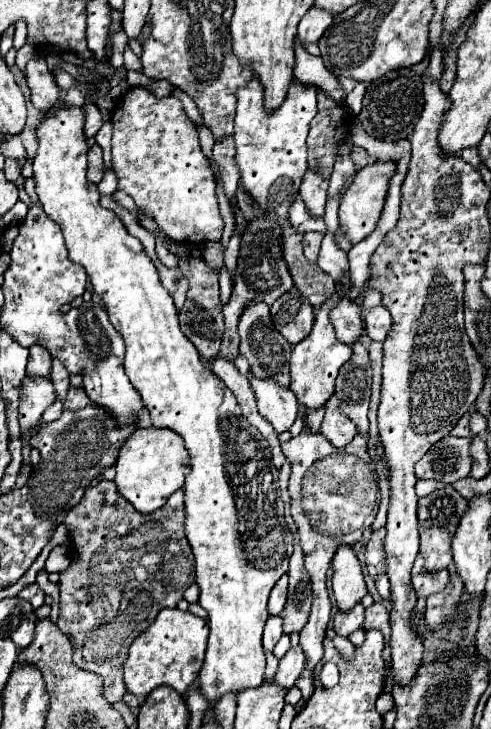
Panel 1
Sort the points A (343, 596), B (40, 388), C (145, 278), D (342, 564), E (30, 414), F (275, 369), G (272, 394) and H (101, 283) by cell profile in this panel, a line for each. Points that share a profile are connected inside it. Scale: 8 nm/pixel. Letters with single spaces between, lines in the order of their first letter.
A D
B E
C H
F
G

